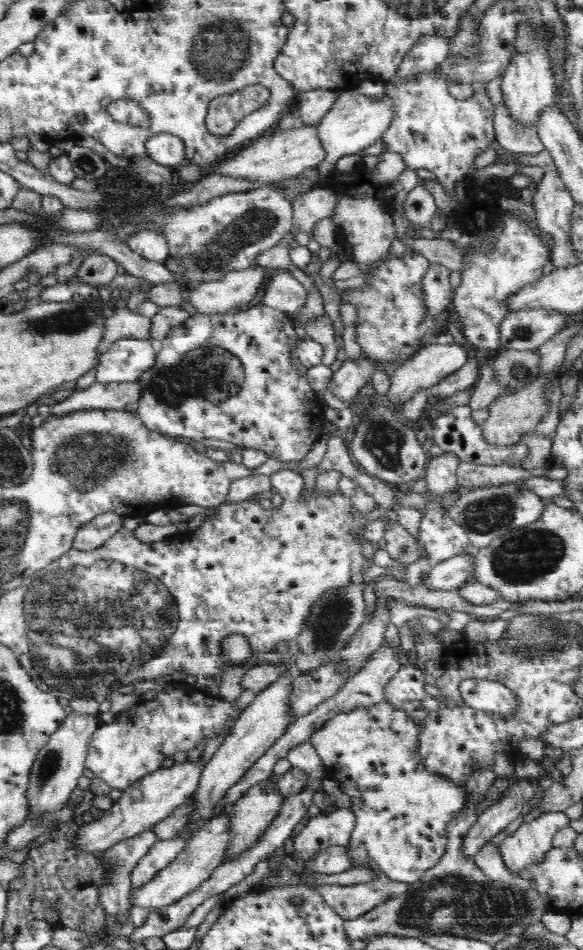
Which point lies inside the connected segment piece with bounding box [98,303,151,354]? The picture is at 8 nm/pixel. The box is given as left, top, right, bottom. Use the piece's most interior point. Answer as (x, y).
(121, 323)

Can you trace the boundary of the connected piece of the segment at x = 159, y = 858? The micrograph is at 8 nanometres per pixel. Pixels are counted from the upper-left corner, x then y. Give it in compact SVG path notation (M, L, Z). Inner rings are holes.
M182 837L158 840L133 869L131 873L132 889L138 889L146 882L153 880L160 873L160 870L167 868L184 852L186 846L188 846L188 839Z

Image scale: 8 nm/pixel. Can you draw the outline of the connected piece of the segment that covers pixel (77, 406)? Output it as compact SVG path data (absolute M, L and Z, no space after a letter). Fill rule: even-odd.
M138 381L104 385L93 383L84 390L78 389L63 402L50 408L50 415L60 418L65 414L86 412L86 410L122 410L135 406L141 398Z

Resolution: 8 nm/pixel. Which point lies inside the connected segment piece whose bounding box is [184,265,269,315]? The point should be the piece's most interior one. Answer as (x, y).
(236, 288)

